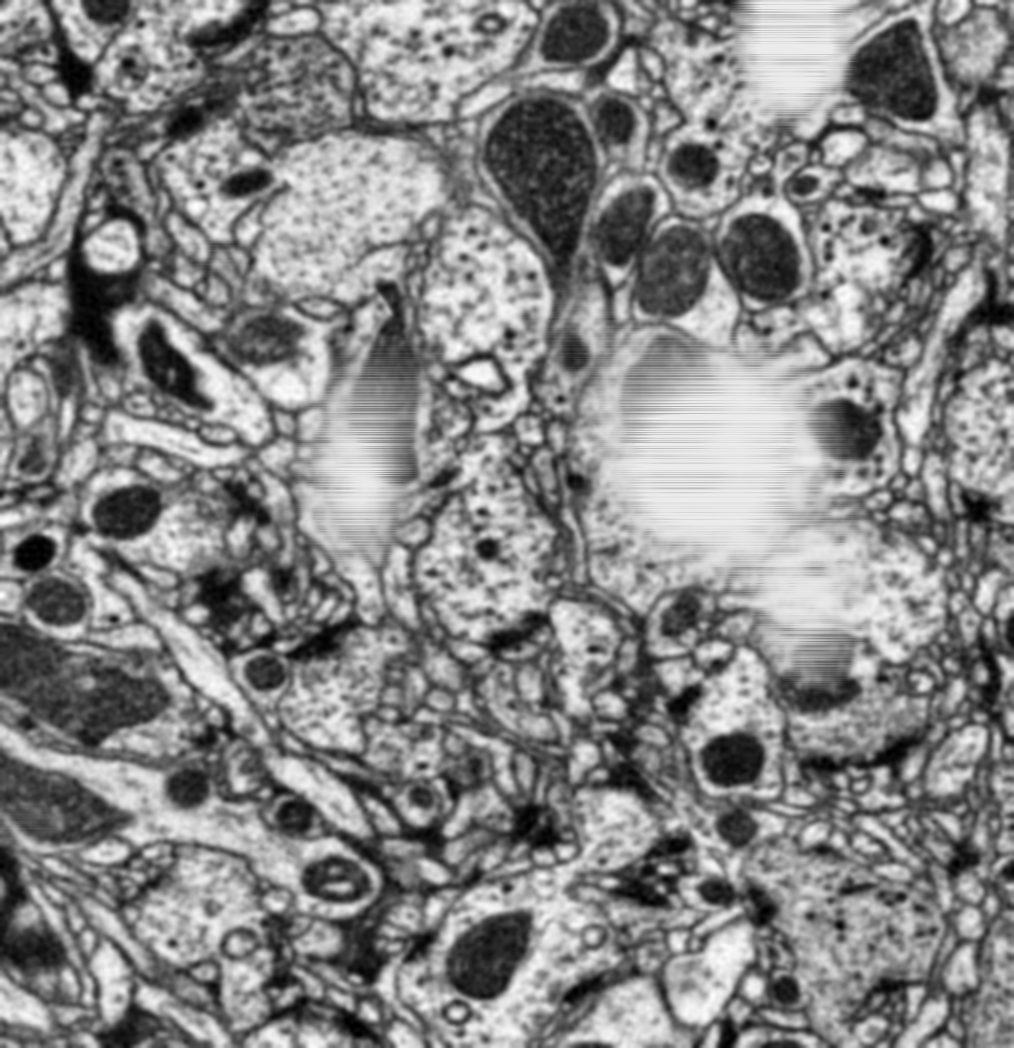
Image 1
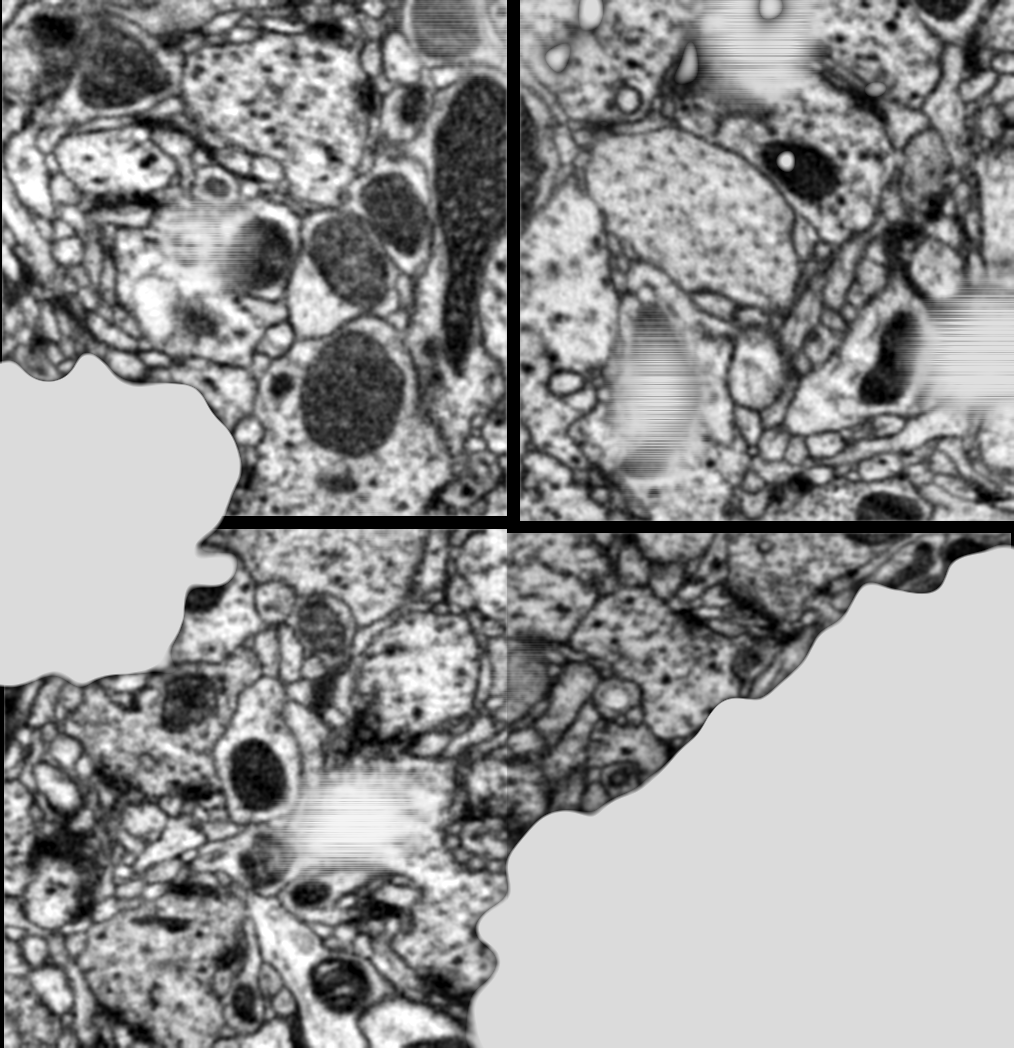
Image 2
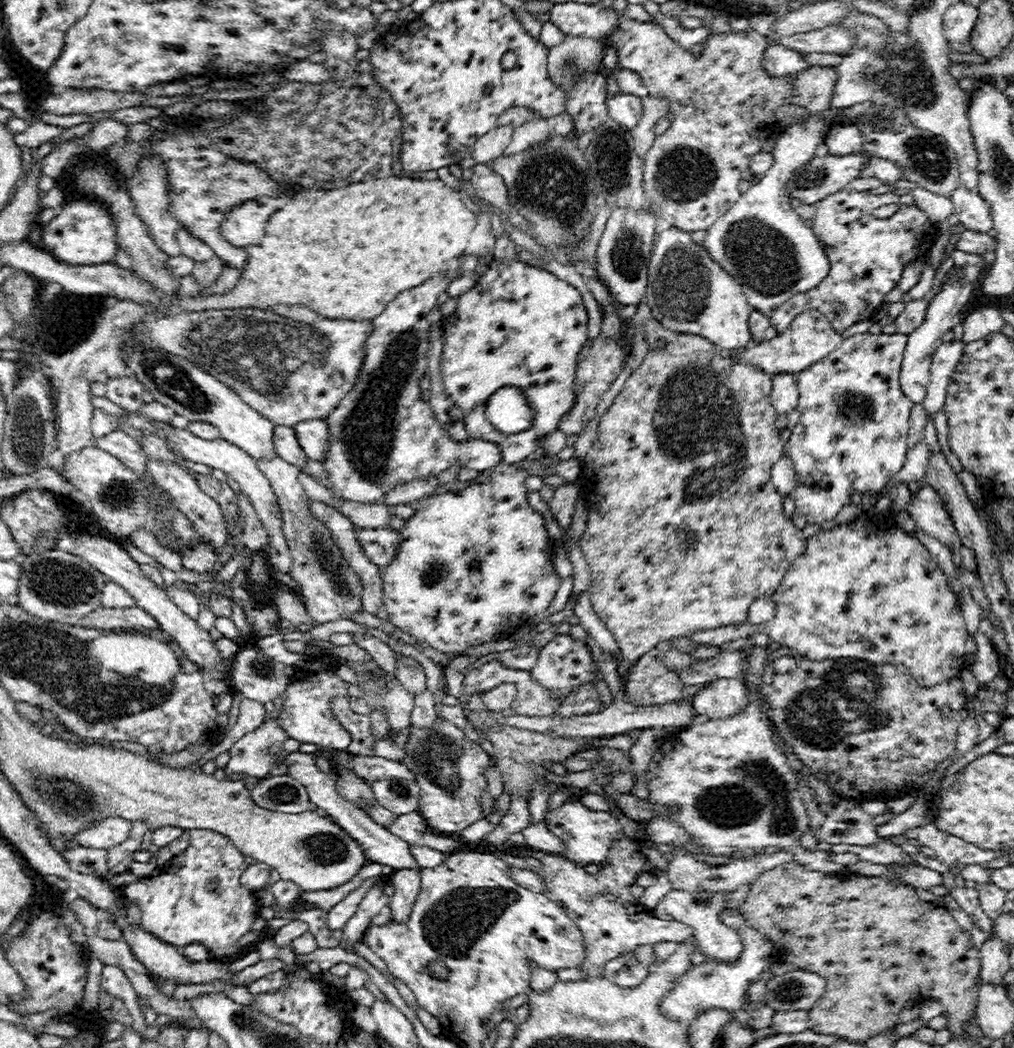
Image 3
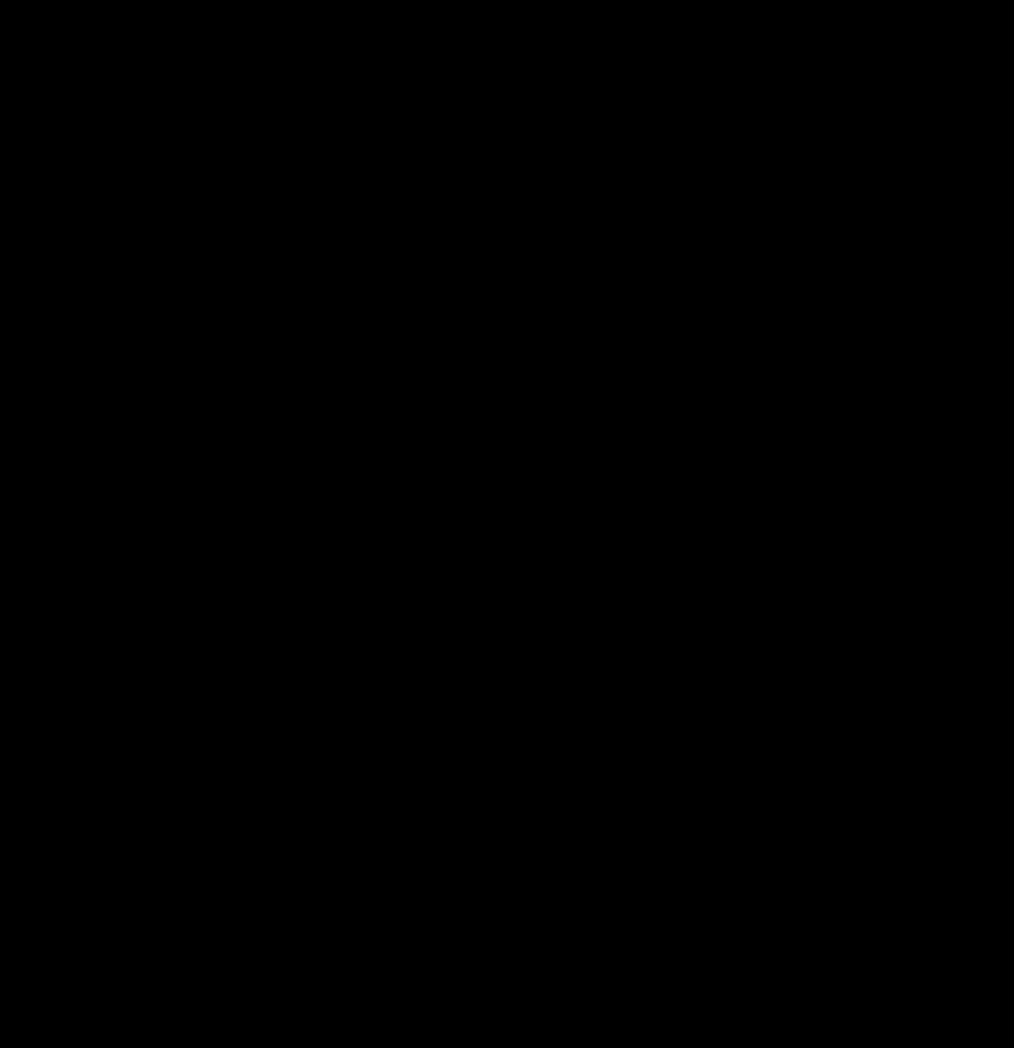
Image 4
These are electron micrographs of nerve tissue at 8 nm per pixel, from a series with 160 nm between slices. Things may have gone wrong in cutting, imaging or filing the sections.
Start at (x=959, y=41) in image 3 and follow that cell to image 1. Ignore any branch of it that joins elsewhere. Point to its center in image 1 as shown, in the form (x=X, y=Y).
(x=954, y=7)

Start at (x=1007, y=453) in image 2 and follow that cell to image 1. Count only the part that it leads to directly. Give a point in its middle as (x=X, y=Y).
(x=28, y=395)

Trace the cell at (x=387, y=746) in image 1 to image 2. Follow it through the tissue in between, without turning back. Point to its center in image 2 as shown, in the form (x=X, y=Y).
(x=610, y=744)

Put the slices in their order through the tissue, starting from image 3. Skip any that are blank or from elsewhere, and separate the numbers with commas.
3, 1, 2

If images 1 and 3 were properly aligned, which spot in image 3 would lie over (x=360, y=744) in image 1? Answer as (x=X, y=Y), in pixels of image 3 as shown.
(x=341, y=735)

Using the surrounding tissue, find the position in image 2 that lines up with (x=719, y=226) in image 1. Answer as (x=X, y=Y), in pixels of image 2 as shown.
(x=303, y=227)

